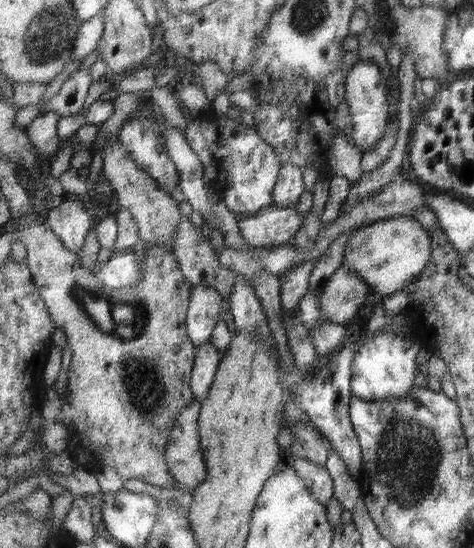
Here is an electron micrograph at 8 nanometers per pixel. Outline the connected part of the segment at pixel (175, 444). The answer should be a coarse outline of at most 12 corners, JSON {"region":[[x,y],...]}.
{"region":[[202,403],[180,412],[166,461],[181,492],[208,477],[199,433]]}

